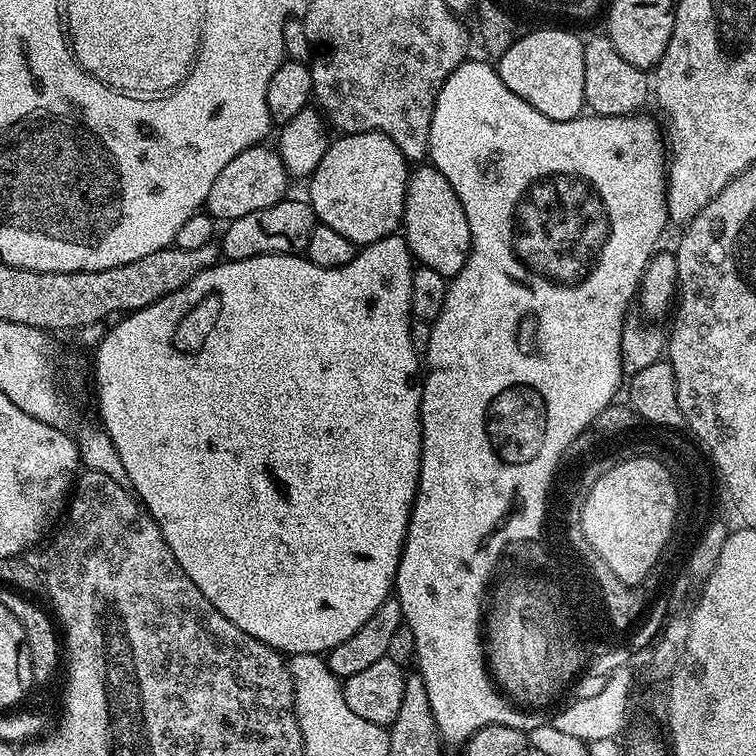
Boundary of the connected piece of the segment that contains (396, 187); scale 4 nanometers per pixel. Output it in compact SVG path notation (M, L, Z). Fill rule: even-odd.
M340 134L329 143L322 162L312 171L306 199L319 223L338 230L342 238L350 238L354 245L373 244L401 227L409 175L409 160L386 134Z

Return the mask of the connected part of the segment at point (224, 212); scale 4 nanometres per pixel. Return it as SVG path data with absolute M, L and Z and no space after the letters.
M257 146L242 150L226 166L222 166L222 174L214 178L214 186L210 186L208 197L204 200L204 208L213 221L231 222L242 218L242 214L254 214L254 210L266 210L266 206L274 206L279 200L289 195L290 177L280 161L279 151L275 147Z

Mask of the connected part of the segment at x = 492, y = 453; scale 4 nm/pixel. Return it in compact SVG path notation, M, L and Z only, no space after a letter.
M473 58L465 59L464 63L456 67L454 74L450 74L450 78L446 78L446 82L442 86L442 90L434 102L434 114L430 122L430 146L428 147L430 164L431 167L437 168L437 170L444 175L446 182L450 182L450 186L454 186L454 194L458 194L458 202L462 202L462 210L466 210L466 222L470 222L472 249L466 258L466 266L464 269L456 276L451 277L448 293L446 294L446 302L442 306L442 314L438 314L438 318L431 321L429 346L422 353L423 359L426 361L426 371L423 373L422 387L420 389L420 486L416 490L416 500L412 504L412 517L408 519L408 532L404 535L404 548L400 552L400 561L398 562L396 582L394 585L394 597L401 604L403 623L410 630L414 630L414 646L416 647L414 664L425 682L426 694L429 695L430 700L430 709L433 710L434 714L434 722L440 727L443 743L445 745L457 744L457 746L467 744L468 739L470 739L479 728L487 724L505 724L506 726L514 726L515 728L528 730L536 728L542 722L542 716L540 716L541 713L539 711L521 710L516 704L509 700L507 696L501 694L496 684L490 679L489 669L486 667L486 648L482 643L482 608L480 612L480 603L483 602L484 604L486 600L486 592L484 596L484 587L489 587L490 581L493 579L492 567L501 559L497 552L500 548L500 540L505 540L516 527L519 527L519 524L526 526L529 522L536 520L538 517L540 513L542 485L546 482L546 473L550 471L550 462L553 461L553 455L558 454L558 450L566 443L566 438L571 438L574 433L584 430L586 426L595 425L596 418L602 414L602 410L606 410L608 405L617 399L616 391L620 388L620 379L623 378L624 380L626 376L624 363L622 362L622 354L620 353L620 339L624 333L626 317L629 315L629 313L627 314L628 303L630 303L631 300L633 303L633 301L637 299L640 280L644 276L646 266L657 251L658 245L656 245L656 243L659 242L660 235L664 232L664 227L669 227L670 224L668 218L666 140L662 135L661 125L657 123L657 121L656 125L650 117L644 116L645 114L637 114L635 116L597 116L595 114L581 114L575 116L572 120L546 118L546 114L538 114L538 110L534 110L534 106L530 106L530 102L518 98L518 94L514 94L514 90L510 90L506 86L506 82L502 82L499 71L497 71L493 65L491 68L490 65L483 64L480 60L472 59Z

